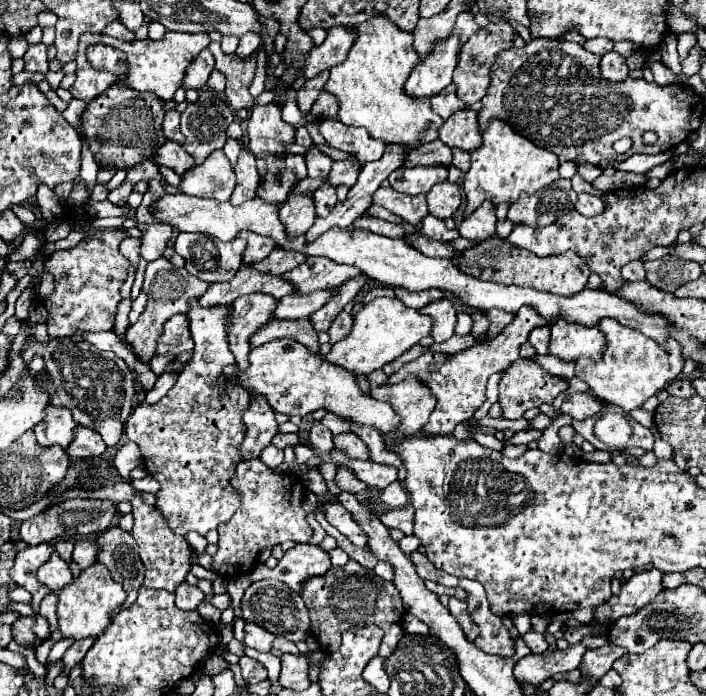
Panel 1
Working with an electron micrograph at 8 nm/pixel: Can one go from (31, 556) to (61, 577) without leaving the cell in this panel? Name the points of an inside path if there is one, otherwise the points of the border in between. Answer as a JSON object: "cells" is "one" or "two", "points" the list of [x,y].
{"cells":"two","points":[[51,591],[50,588],[47,588],[46,585],[38,581],[37,572],[42,565],[46,564],[46,561],[50,560],[51,554],[55,552]]}

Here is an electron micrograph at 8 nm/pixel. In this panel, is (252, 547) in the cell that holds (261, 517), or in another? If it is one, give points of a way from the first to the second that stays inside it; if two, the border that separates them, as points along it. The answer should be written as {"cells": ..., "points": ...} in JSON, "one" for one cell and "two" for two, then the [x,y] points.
{"cells":"one","points":[[248,532]]}

